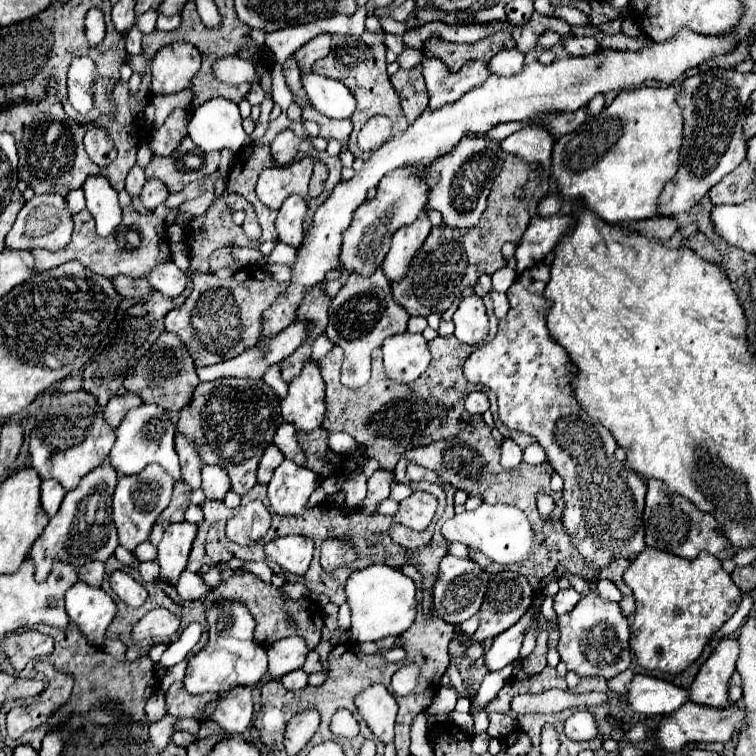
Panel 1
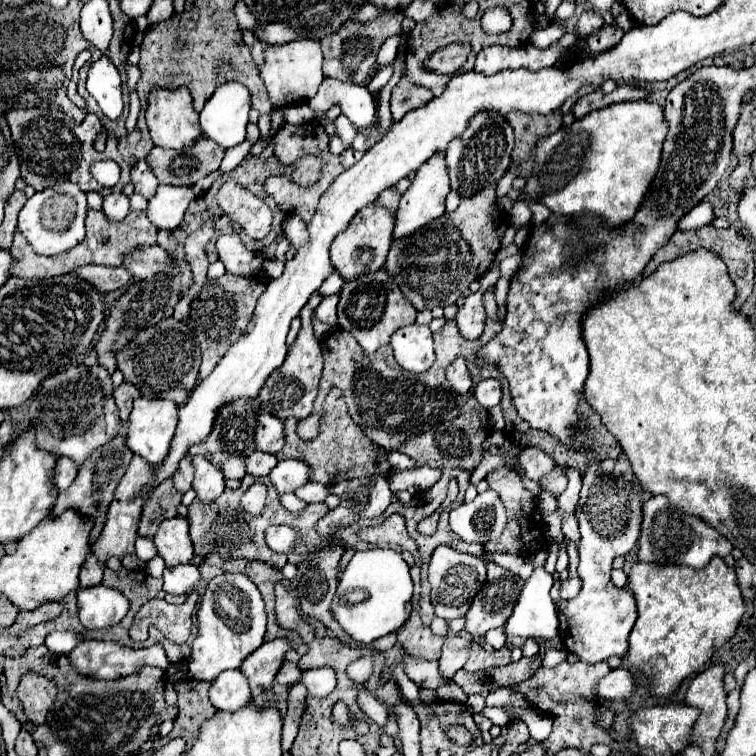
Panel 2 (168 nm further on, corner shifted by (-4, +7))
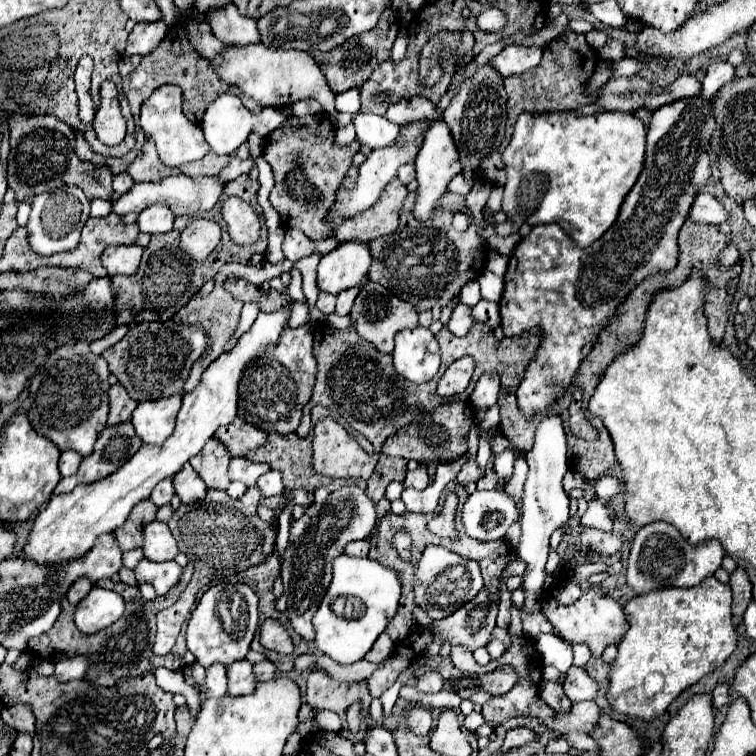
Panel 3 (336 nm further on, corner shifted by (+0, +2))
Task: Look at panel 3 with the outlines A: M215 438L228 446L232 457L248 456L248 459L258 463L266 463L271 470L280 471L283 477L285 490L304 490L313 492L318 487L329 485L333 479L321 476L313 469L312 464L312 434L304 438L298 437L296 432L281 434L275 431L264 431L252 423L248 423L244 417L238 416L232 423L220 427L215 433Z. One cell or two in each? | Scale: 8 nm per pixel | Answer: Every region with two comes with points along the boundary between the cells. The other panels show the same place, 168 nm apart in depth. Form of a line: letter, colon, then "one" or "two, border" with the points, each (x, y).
A: two, border (268, 432), (264, 445), (246, 454)

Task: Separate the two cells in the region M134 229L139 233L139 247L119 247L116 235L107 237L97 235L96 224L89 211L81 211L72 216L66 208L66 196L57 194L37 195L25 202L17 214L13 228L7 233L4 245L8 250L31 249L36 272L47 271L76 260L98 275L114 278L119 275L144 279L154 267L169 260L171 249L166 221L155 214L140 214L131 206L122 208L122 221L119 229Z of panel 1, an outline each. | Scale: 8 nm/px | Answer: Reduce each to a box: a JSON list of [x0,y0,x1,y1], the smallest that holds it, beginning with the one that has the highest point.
[[4,194,73,252],[31,206,171,279]]

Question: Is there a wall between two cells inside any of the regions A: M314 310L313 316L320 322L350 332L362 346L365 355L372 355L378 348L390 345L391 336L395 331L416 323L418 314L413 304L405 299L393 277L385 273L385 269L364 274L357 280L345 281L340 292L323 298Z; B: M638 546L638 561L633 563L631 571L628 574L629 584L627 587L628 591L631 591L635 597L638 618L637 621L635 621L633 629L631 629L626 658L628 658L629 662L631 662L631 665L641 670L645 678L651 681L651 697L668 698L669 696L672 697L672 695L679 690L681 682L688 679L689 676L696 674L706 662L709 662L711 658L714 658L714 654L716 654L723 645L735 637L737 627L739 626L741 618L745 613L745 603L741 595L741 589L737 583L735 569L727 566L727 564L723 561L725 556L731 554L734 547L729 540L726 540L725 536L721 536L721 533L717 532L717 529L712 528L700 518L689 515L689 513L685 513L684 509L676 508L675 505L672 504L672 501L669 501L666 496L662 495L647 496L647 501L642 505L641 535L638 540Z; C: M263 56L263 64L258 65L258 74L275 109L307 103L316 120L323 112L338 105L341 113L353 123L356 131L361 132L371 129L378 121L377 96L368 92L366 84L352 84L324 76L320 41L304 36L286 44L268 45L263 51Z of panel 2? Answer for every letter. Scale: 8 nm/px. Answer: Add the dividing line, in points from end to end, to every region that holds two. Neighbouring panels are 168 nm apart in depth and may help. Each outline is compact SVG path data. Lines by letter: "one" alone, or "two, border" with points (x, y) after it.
A: two, border (340, 292), (336, 307), (338, 326)
B: two, border (722, 559), (715, 556), (699, 569), (687, 565), (666, 564), (657, 566), (637, 561)
C: two, border (326, 77), (316, 92), (306, 102)

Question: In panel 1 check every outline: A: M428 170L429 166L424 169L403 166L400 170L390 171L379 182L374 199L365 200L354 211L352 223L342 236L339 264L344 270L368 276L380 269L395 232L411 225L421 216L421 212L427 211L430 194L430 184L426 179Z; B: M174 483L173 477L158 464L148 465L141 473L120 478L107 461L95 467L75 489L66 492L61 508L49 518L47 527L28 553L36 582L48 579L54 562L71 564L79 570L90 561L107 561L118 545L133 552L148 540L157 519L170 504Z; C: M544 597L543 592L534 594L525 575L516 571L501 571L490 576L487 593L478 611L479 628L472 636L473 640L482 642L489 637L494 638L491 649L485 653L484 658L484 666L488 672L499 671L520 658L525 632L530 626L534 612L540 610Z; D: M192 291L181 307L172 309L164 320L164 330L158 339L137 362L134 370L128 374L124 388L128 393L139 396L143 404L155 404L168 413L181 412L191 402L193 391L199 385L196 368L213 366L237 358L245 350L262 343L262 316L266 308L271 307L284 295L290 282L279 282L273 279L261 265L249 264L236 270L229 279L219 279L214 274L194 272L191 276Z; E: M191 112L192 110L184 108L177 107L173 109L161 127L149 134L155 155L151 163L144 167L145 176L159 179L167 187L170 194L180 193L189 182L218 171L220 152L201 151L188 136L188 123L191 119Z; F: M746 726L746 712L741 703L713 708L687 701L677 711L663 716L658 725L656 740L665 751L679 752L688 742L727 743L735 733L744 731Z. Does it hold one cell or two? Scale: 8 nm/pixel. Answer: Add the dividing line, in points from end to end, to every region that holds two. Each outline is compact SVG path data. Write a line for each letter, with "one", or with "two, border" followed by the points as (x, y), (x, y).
A: one
B: two, border (118, 478), (112, 492), (111, 516), (119, 544)
C: two, border (536, 594), (521, 618), (494, 638)
D: two, border (164, 330), (173, 333), (178, 338), (196, 367)
E: two, border (187, 136), (170, 154), (155, 155)
F: one

